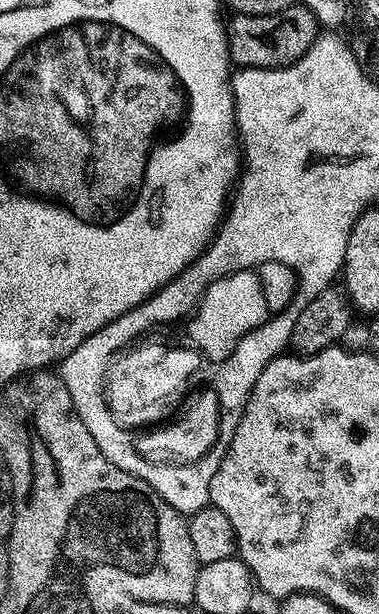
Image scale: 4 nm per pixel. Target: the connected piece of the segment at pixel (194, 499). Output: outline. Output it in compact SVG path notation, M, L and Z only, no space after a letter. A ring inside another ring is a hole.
M69 353L67 358L62 360L61 368L63 367L63 371L61 370L61 377L65 381L65 389L69 389L69 397L73 397L75 412L79 414L81 421L85 421L85 429L89 429L93 441L97 441L97 449L101 449L101 453L105 453L105 457L109 457L109 461L113 461L113 465L117 465L117 469L125 469L125 473L133 473L133 477L137 477L150 485L165 502L173 505L173 509L177 509L180 515L190 517L196 515L202 507L210 504L213 473L217 473L217 469L229 449L229 441L233 441L233 433L241 421L241 413L245 413L245 405L249 401L249 393L253 393L253 385L257 385L257 377L261 377L261 373L265 373L265 365L269 365L269 361L273 360L274 357L271 355L231 355L226 362L218 364L216 371L219 372L215 375L213 390L219 402L219 436L213 445L213 449L206 451L196 466L152 466L152 461L145 461L141 457L141 453L137 453L132 432L116 421L107 404L103 379L107 376L107 366L112 361L108 355L75 355Z

